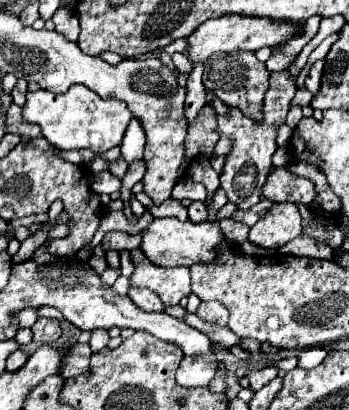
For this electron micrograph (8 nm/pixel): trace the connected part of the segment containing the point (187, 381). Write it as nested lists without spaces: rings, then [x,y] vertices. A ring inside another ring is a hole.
[[[184,357],[176,373],[176,383],[182,387],[204,387],[214,379],[214,371],[216,367],[208,359]]]

